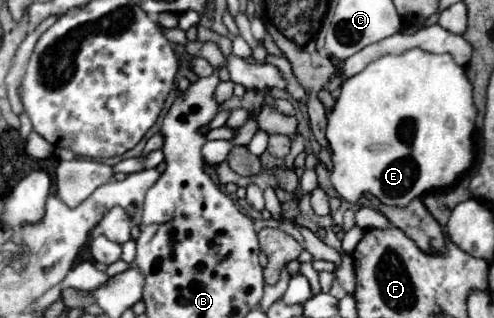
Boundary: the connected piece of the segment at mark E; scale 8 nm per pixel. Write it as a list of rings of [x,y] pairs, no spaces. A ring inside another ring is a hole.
[[[409,49],[401,55],[385,55],[373,63],[369,63],[361,73],[357,73],[355,77],[349,77],[343,81],[341,93],[337,97],[335,109],[329,113],[329,125],[327,125],[327,139],[331,145],[331,159],[333,159],[333,173],[331,173],[331,183],[337,189],[337,193],[347,199],[349,203],[357,201],[359,197],[365,195],[365,191],[373,193],[379,201],[383,201],[385,205],[407,205],[407,201],[421,197],[423,193],[431,191],[431,189],[439,189],[439,187],[447,187],[451,185],[461,173],[465,173],[471,163],[473,163],[473,143],[471,143],[471,135],[475,129],[475,117],[477,117],[477,109],[473,105],[473,87],[469,83],[469,79],[465,77],[465,69],[459,67],[451,55],[435,55],[435,53],[427,53],[423,49]]]

